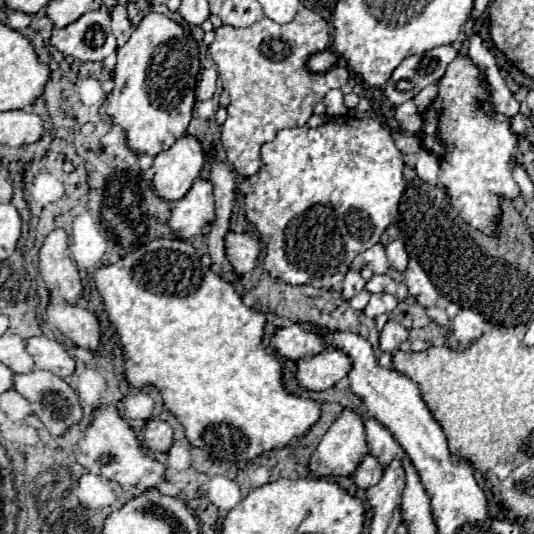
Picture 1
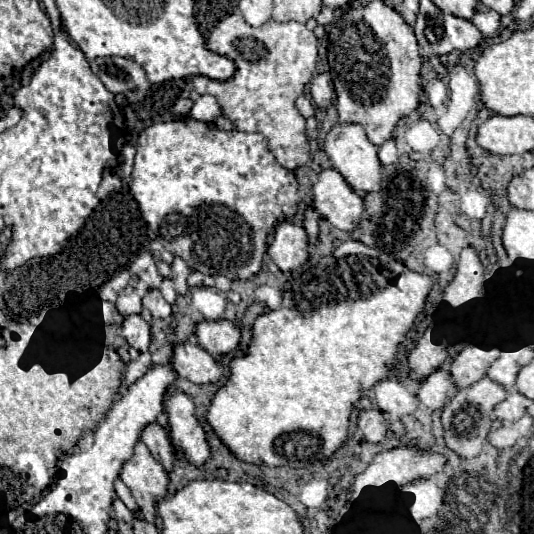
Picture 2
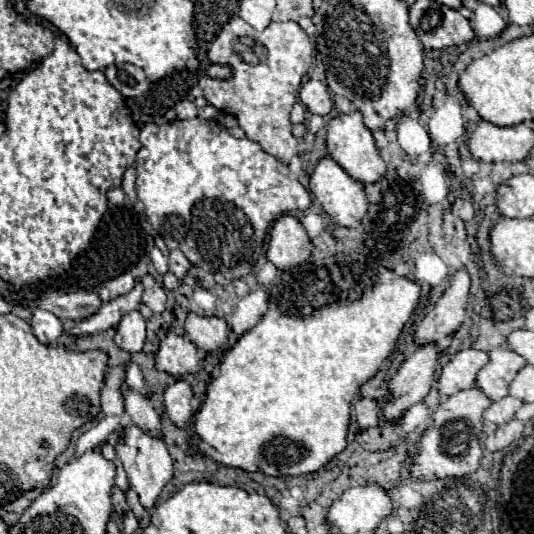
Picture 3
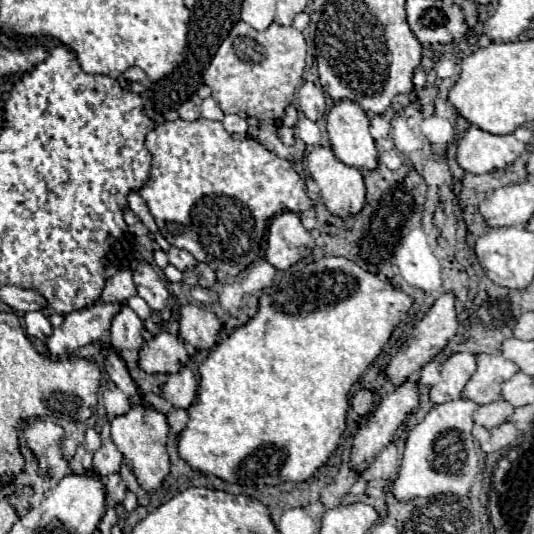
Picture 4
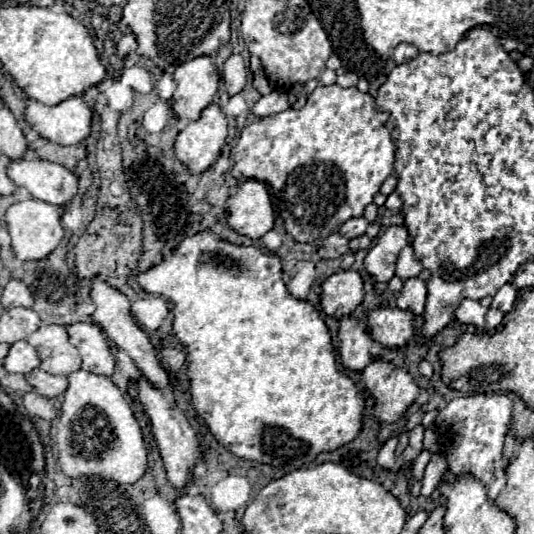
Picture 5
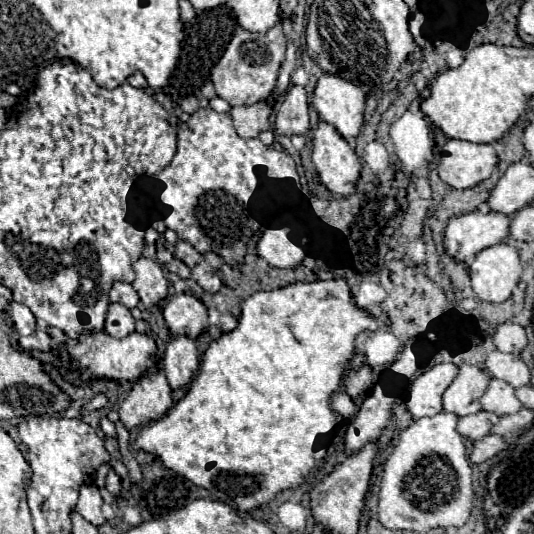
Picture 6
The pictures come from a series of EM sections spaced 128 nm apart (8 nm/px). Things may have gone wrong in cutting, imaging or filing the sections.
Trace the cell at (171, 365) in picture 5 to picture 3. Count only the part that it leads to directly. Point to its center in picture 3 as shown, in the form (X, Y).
(367, 412)

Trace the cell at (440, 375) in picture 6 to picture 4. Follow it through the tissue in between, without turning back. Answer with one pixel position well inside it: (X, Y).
(455, 371)

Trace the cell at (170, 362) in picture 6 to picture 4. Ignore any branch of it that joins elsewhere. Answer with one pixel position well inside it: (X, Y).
(181, 391)

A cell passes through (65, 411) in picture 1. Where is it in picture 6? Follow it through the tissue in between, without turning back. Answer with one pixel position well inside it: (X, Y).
(423, 487)

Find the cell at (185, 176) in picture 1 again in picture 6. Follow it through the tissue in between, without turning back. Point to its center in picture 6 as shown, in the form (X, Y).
(337, 100)

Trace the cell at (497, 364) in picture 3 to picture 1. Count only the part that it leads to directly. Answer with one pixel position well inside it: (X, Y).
(10, 351)

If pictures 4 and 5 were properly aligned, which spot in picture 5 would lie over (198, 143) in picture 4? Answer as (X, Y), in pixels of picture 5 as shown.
(341, 114)

